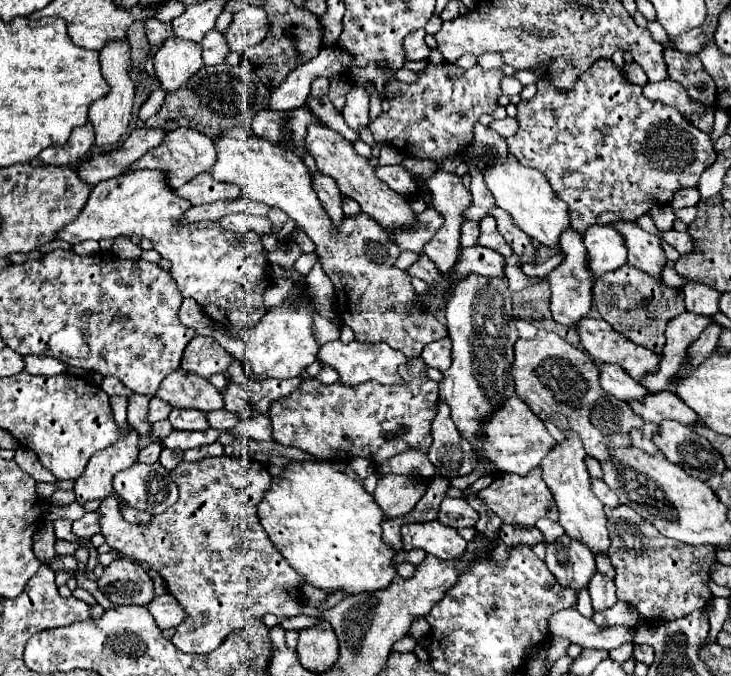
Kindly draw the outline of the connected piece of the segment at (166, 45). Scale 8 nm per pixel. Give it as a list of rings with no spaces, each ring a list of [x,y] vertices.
[[[169,38],[155,52],[153,58],[155,76],[159,78],[163,90],[175,92],[185,88],[191,76],[195,76],[203,68],[201,44],[189,44],[185,40]]]

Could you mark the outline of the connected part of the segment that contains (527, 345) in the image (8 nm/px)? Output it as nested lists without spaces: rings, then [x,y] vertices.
[[[539,330],[533,340],[517,340],[517,356],[513,362],[513,378],[517,382],[517,396],[533,408],[541,420],[551,420],[563,432],[575,432],[589,456],[599,462],[609,462],[611,448],[631,446],[629,432],[641,428],[645,422],[629,404],[609,396],[599,388],[599,364],[587,356],[585,350],[571,346],[555,332]]]

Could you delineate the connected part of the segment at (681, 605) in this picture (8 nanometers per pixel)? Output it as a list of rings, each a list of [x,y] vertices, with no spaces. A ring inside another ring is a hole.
[[[605,508],[605,512],[611,534],[609,558],[617,572],[615,586],[619,600],[635,606],[649,622],[683,618],[691,614],[699,602],[709,602],[709,566],[713,564],[715,548],[693,548],[679,540],[665,538],[653,524],[627,508]]]

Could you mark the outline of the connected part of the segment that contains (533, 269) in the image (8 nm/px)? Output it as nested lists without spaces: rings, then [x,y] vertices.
[[[561,250],[548,261],[543,264],[524,264],[521,266],[523,273],[528,277],[542,277],[545,278],[557,264],[561,263],[564,258]]]

